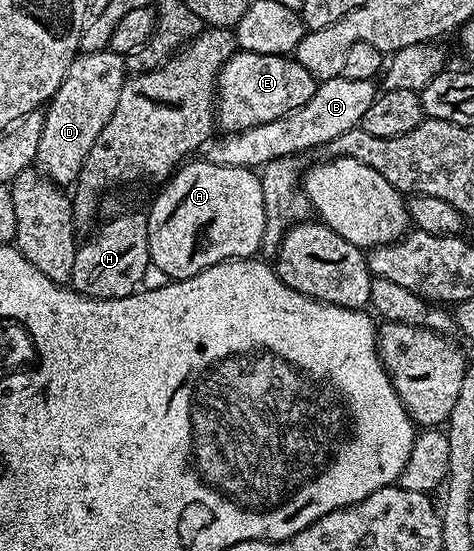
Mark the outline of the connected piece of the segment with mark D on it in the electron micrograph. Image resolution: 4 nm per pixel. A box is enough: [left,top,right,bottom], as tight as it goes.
[37,51,125,185]

